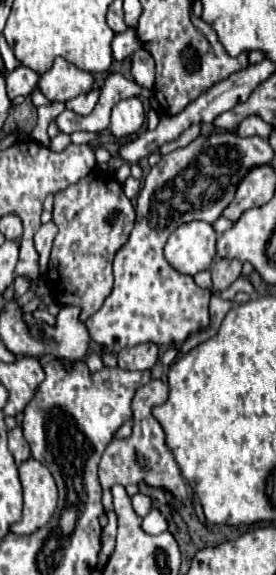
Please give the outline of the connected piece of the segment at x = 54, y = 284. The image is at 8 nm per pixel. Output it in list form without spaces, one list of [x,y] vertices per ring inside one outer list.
[[[92,170],[86,178],[76,182],[74,186],[58,192],[54,196],[54,212],[52,220],[58,226],[58,234],[52,246],[52,258],[48,262],[48,274],[46,282],[52,292],[52,298],[60,306],[78,306],[82,310],[80,320],[88,320],[104,302],[104,298],[112,290],[112,258],[118,252],[118,248],[126,242],[126,236],[130,234],[134,226],[134,206],[122,192],[120,182],[110,172]]]

